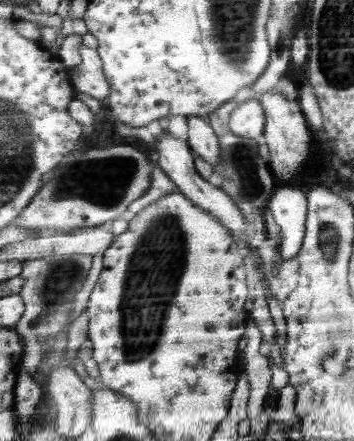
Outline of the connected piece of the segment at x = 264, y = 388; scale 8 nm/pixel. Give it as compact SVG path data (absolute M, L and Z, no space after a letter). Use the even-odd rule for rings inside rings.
M253 320L248 324L247 334L248 345L245 348L246 369L250 374L250 384L252 384L252 394L250 401L250 416L256 418L267 408L272 390L272 370L270 369L270 357L260 353L263 332L258 323Z

